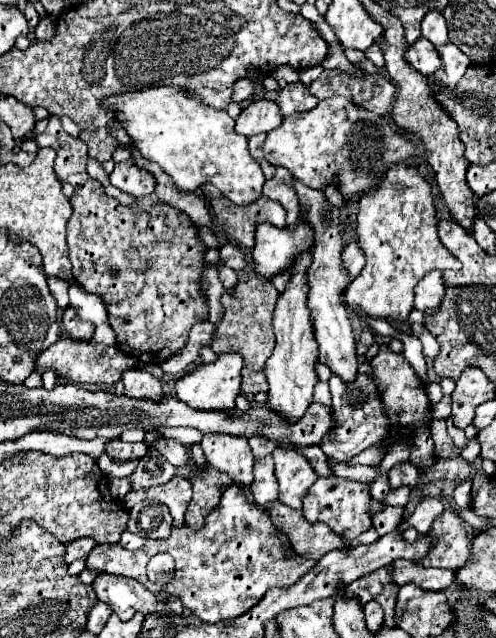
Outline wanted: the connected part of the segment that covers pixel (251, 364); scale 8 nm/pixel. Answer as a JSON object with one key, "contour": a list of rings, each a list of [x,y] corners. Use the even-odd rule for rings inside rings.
{"contour":[[[255,276],[247,282],[237,282],[233,292],[225,292],[221,296],[221,306],[225,310],[225,314],[215,324],[211,350],[213,352],[239,352],[243,356],[241,392],[245,396],[255,396],[257,392],[269,390],[269,384],[263,374],[263,366],[275,346],[271,320],[273,320],[273,310],[275,310],[277,298],[279,298],[279,292],[275,290],[273,282],[259,280],[259,276]]]}

